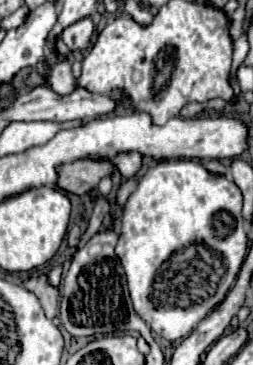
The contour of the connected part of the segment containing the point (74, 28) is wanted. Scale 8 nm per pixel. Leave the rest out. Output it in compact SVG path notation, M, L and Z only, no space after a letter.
M86 16L86 18L70 24L68 28L64 28L62 40L66 42L66 46L72 52L80 52L80 50L86 50L90 46L92 32L94 32L94 22L90 16Z

